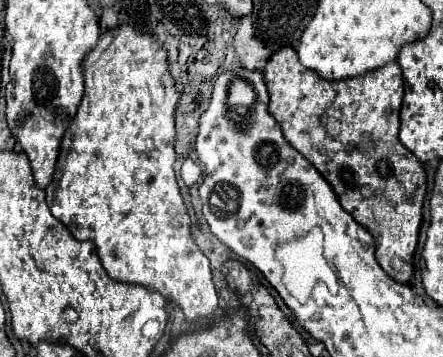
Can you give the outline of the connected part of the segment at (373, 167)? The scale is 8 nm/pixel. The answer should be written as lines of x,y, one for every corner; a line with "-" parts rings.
280,49
270,57
264,69
264,81
270,93
270,113
280,123
286,141
320,171
336,191
340,205
372,233
380,267
394,281
408,283
412,277
412,259
422,221
426,173
422,163
398,139
400,107
404,97
404,81
398,63
392,61
368,75
348,81
324,81
316,73
306,71
294,49

